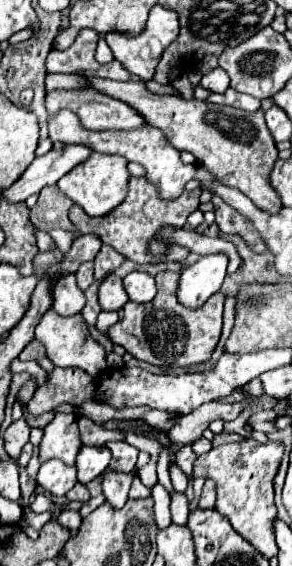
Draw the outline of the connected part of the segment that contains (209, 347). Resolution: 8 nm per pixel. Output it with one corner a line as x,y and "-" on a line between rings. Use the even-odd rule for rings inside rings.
162,270
156,274
156,286
158,294
154,300
146,304
128,302
126,314
122,320
118,320
110,330
108,336
114,344
120,344
130,352
136,360
160,366
160,368
186,368
194,364
208,362
218,346
220,332
222,332
222,310
226,296
222,292
216,292
210,296
204,306
192,310
178,302
176,290
178,290
178,272

